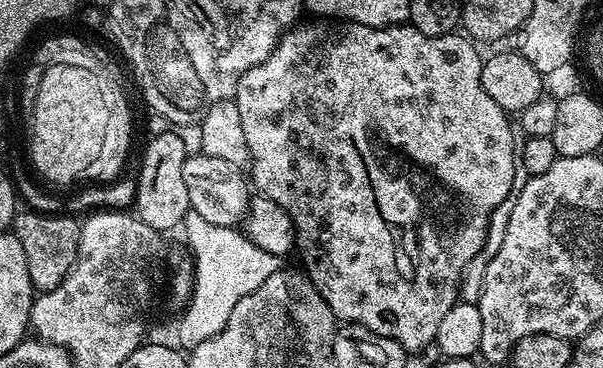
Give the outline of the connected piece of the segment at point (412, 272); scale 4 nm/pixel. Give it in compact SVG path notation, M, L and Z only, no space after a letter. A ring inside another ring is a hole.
M298 23L282 35L271 51L271 55L263 59L263 63L251 67L251 71L247 71L239 79L235 100L243 122L243 139L247 141L249 152L247 177L252 188L260 196L277 203L291 219L295 249L298 254L301 252L301 261L305 264L303 272L319 291L327 307L331 307L333 316L338 322L367 327L367 331L380 337L393 339L406 351L425 351L421 349L427 348L428 345L430 348L436 342L443 315L447 315L447 311L451 311L451 307L459 300L459 290L463 280L461 272L476 259L481 247L483 249L486 246L489 218L500 210L497 208L501 204L502 206L506 204L507 198L514 192L515 141L513 145L513 133L509 130L510 118L505 110L499 107L499 103L495 103L495 99L491 99L483 91L481 86L483 57L482 54L477 54L478 46L468 36L454 31L447 35L432 37L423 35L423 31L408 23L388 25L382 29L371 27L368 23L349 23L346 26L346 29L339 30L332 37L331 34L325 33L321 25ZM343 157L357 157L359 161L365 161L367 169L371 171L367 175L367 183L371 189L371 199L375 199L373 203L375 203L377 215L385 221L383 229L389 235L389 243L393 251L393 273L397 273L397 277L403 279L403 283L399 285L397 285L397 279L395 281L389 279L389 287L383 289L383 285L379 285L377 289L375 285L377 275L363 273L361 259L355 259L355 257L351 259L351 241L347 241L347 223L343 223Z

